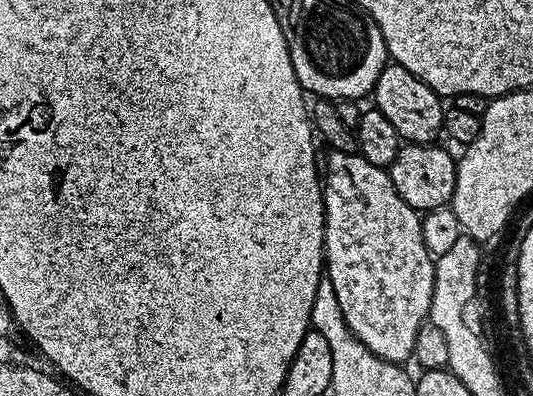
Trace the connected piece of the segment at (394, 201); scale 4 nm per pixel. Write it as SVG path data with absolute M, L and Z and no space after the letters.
M327 151L325 160L324 156L324 183L322 185L322 197L324 198L324 210L326 211L326 221L324 222L324 276L325 279L332 282L332 290L336 290L336 302L340 302L340 312L344 314L344 322L348 330L372 354L376 354L382 360L387 360L393 364L405 365L414 355L416 346L416 336L422 329L422 325L427 323L432 306L432 286L434 285L434 262L435 257L431 256L428 246L424 246L424 234L422 233L422 216L400 194L396 194L396 186L392 186L392 178L387 169L380 166L372 166L357 152L335 152Z

